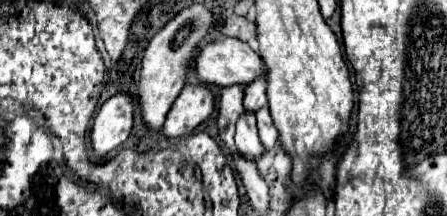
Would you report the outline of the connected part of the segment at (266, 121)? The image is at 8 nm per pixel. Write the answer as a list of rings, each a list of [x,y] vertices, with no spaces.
[[[261,108],[257,114],[257,128],[259,128],[259,138],[265,146],[265,150],[273,148],[277,144],[277,128],[273,126],[273,120],[271,120],[271,114],[269,114],[269,108]]]

